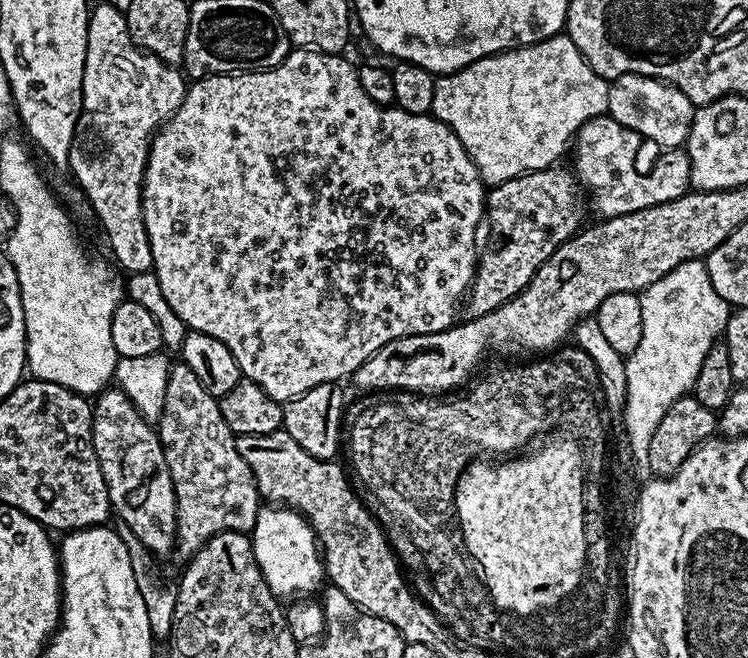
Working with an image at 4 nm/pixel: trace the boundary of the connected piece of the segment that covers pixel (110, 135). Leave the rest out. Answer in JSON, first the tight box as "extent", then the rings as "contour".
{"extent":[67,2,186,272],"contour":[[[106,2],[91,9],[88,18],[88,41],[86,42],[86,62],[82,74],[82,110],[78,118],[76,133],[68,151],[67,171],[78,187],[84,191],[88,207],[100,219],[112,256],[128,272],[152,272],[150,238],[144,225],[144,171],[148,161],[148,151],[152,138],[160,125],[178,110],[186,91],[186,80],[179,67],[164,64],[148,52],[137,48],[130,38],[126,18],[121,9]]]}

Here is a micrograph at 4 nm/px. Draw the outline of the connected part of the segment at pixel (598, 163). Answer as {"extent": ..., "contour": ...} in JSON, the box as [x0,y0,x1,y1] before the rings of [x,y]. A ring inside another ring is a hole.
{"extent":[570,114,690,218],"contour":[[[607,114],[587,120],[577,130],[570,145],[570,168],[580,181],[590,201],[591,211],[593,208],[597,217],[607,218],[630,214],[634,210],[646,210],[689,191],[690,158],[683,147],[661,151],[649,172],[639,172],[636,169],[636,155],[640,152],[640,144],[642,137],[637,132],[622,126],[622,122]]]}

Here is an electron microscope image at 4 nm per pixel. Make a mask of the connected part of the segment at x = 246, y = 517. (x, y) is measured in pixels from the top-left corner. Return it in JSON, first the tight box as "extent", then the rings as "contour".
{"extent":[158,362,262,558],"contour":[[[182,362],[171,365],[166,386],[166,402],[158,421],[160,441],[166,454],[166,462],[170,466],[172,481],[176,483],[176,546],[184,558],[191,558],[210,538],[223,532],[251,533],[252,527],[262,507],[262,497],[256,488],[256,479],[248,463],[238,454],[236,436],[226,426],[226,418],[222,418],[220,401],[212,396],[202,382],[198,382],[198,374],[190,370]]]}

